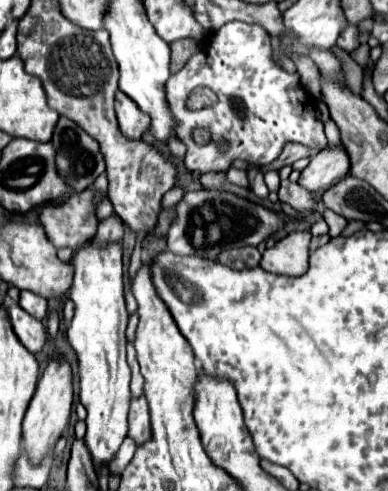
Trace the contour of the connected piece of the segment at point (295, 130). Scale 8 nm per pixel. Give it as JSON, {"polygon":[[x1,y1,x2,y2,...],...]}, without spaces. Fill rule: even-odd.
{"polygon":[[228,22,218,32,214,32,214,36,210,38,208,50,194,54,178,74,170,76,170,80,166,84,166,94,168,94,168,102,172,106,172,112,178,120,178,138,188,146,184,162,192,164,190,170,198,170,202,174,204,172,226,172,226,170,230,170,234,160,246,160,252,164,266,166,280,156,284,142,298,142,298,144,304,144,308,148,316,148,316,150,326,148,324,126,314,114,312,96,300,86,298,76,288,74,286,70,276,66,270,60,270,54,272,54,270,36,260,24],[196,86,210,88,218,96,218,102,214,106,206,106,202,110,188,110,186,102,188,102,190,92],[196,128,204,128,210,132,208,144,196,144,194,142,192,132],[222,138,228,140,228,152,226,154,218,154,218,148,216,148,216,142]]}

